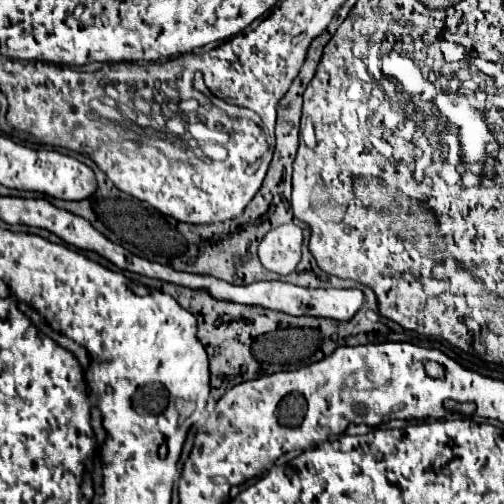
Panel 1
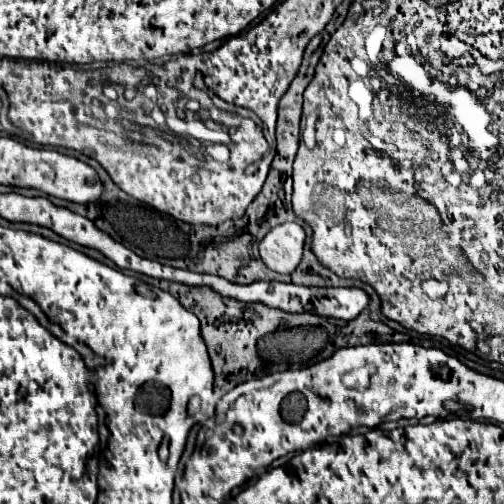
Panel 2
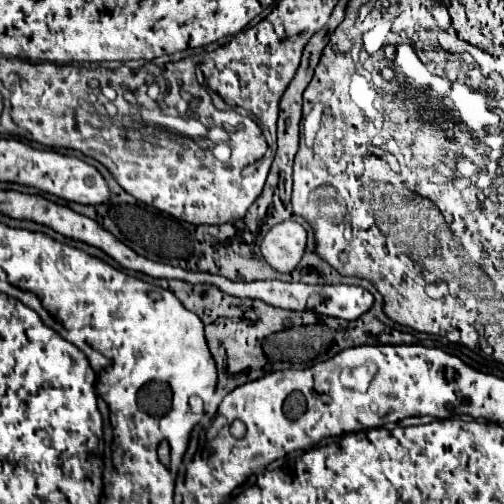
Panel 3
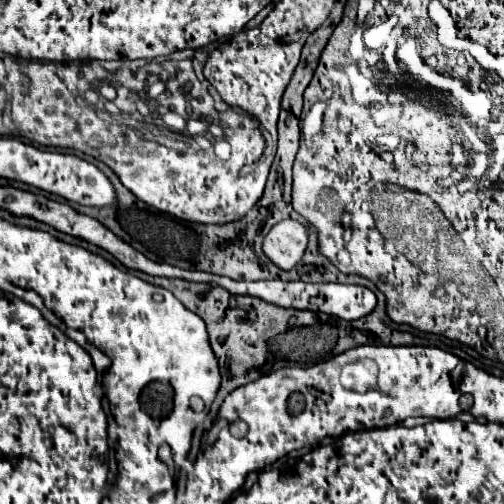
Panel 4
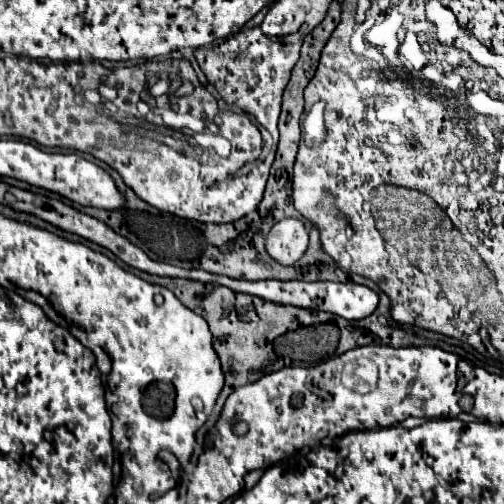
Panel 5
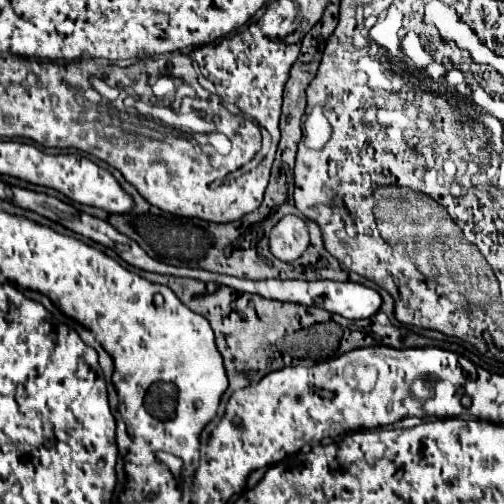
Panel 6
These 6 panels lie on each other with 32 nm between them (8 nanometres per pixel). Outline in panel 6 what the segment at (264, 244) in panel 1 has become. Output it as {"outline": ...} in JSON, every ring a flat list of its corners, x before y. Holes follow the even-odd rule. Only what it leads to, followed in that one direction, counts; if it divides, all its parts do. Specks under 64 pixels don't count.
{"outline":[[297,215,284,216,270,232,270,252,282,262,294,262,308,248,308,240,306,221]]}

